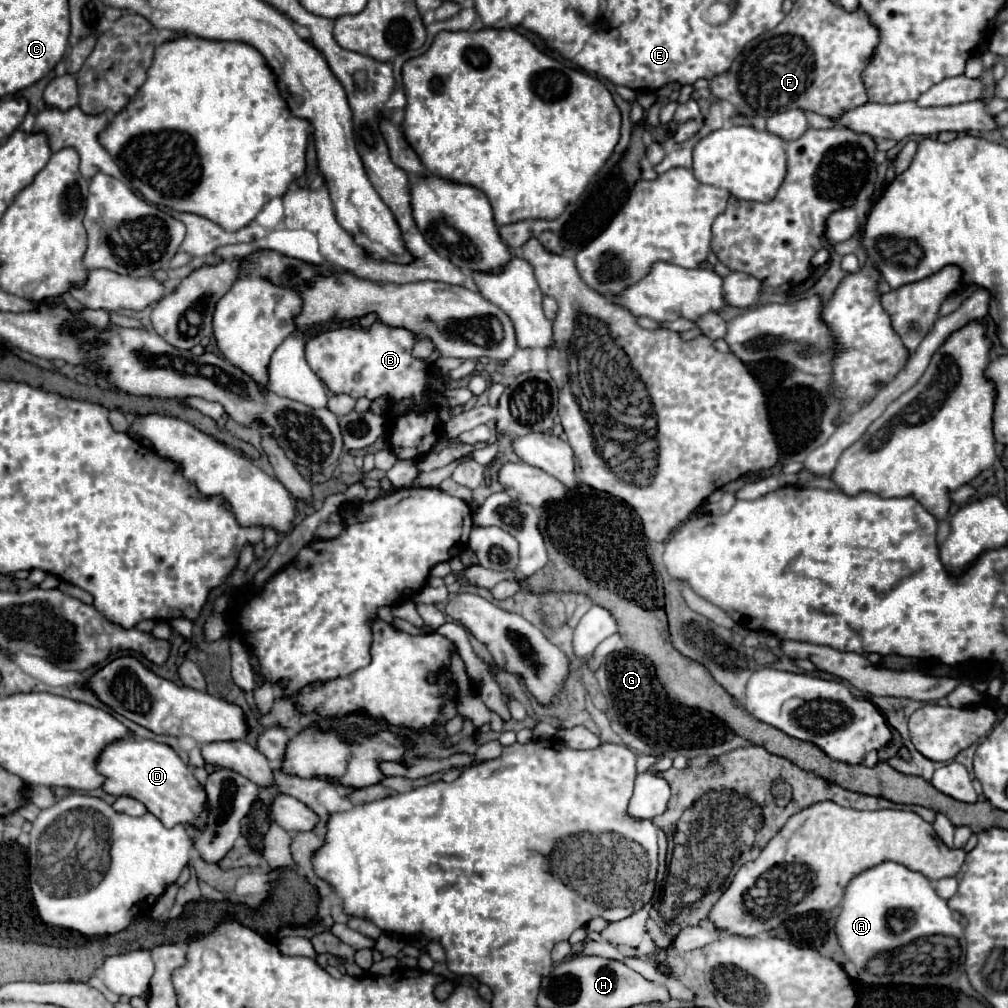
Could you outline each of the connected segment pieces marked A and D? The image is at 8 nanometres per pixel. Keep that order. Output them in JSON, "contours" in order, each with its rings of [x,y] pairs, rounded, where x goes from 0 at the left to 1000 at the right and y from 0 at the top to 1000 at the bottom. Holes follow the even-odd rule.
{"contours":[[[[876,855],[858,863],[850,871],[846,871],[846,875],[842,875],[842,879],[838,881],[836,903],[828,915],[828,925],[832,929],[836,944],[852,964],[856,964],[860,954],[870,946],[898,938],[900,935],[914,929],[938,927],[955,933],[953,917],[945,911],[939,893],[936,893],[928,885],[922,871],[918,871],[914,865],[902,863],[892,855]],[[882,905],[894,905],[900,911],[900,919],[894,923],[894,927],[886,925],[886,921],[882,919]]],[[[140,732],[112,736],[96,754],[96,764],[104,770],[102,784],[106,788],[138,794],[154,812],[158,812],[162,819],[172,821],[176,817],[188,817],[193,823],[201,823],[205,819],[207,802],[203,782],[193,774],[189,762],[176,750],[170,740]]]]}

